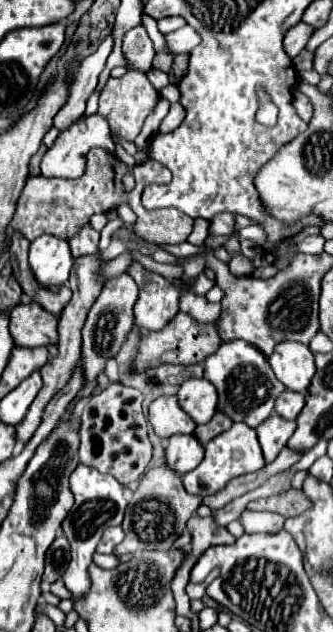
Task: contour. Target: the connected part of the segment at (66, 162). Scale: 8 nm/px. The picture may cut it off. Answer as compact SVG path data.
M94 114L94 116L88 116L88 118L86 116L78 118L78 122L74 122L66 132L62 132L56 138L54 146L42 158L42 164L40 164L42 176L46 176L46 178L66 178L66 180L80 178L86 172L86 154L94 146L100 146L100 148L114 154L114 142L112 142L112 136L110 136L108 122L100 114Z

